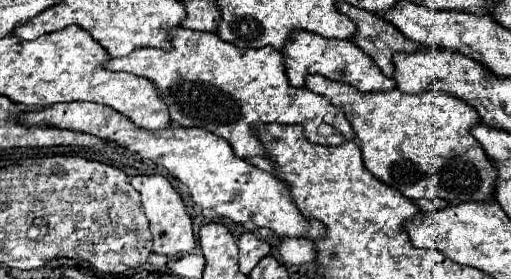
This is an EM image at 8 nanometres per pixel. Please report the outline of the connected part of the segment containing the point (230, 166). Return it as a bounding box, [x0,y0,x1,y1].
[19,102,325,240]

